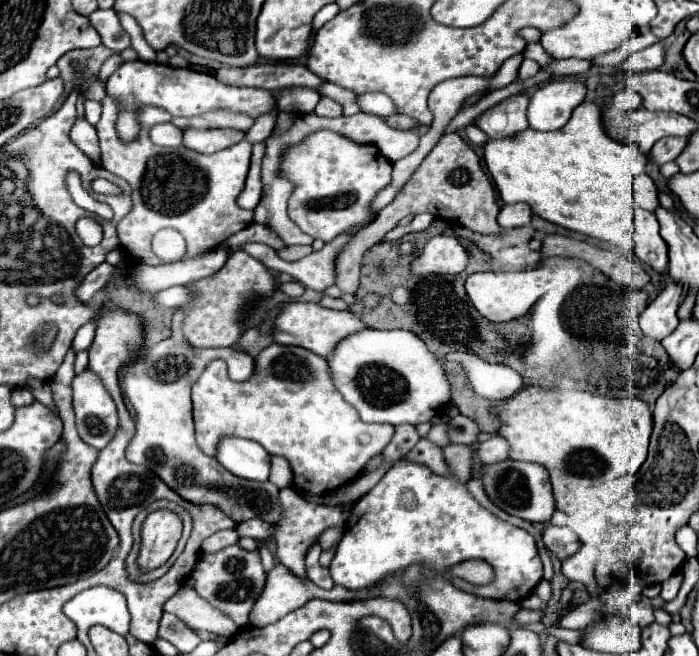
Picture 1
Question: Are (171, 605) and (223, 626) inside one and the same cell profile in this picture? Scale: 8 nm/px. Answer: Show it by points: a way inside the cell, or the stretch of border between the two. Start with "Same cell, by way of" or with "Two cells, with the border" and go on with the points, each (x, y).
Same cell, by way of (197, 611)

